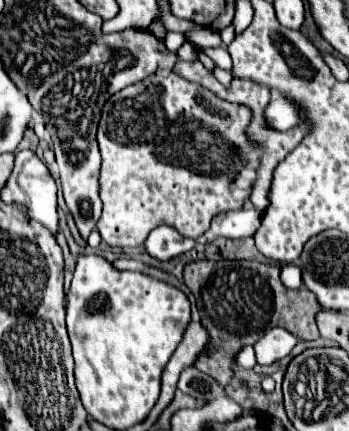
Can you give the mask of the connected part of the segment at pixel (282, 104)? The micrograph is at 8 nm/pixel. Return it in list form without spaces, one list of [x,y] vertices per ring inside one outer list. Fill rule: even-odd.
[[[273,95],[269,107],[265,107],[265,119],[269,119],[269,125],[277,127],[277,131],[289,131],[289,127],[295,127],[299,123],[297,115],[297,105],[281,95]]]

